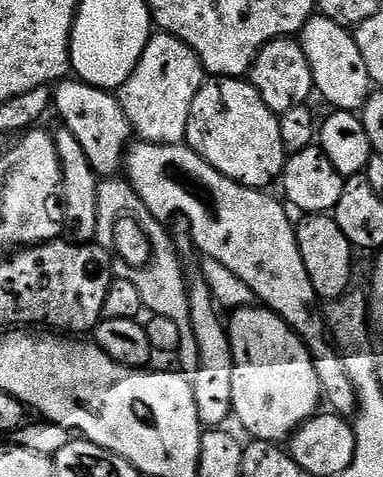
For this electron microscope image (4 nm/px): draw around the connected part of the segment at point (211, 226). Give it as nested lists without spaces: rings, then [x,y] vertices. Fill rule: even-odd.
[[[184,142],[174,145],[133,143],[125,155],[123,171],[126,173],[128,183],[136,192],[136,200],[146,206],[153,221],[172,219],[175,221],[179,218],[187,224],[188,231],[192,233],[195,251],[197,253],[200,251],[201,257],[226,266],[226,270],[230,270],[230,274],[234,274],[234,278],[242,278],[242,282],[246,282],[253,297],[263,307],[277,312],[297,332],[316,364],[320,390],[323,399],[328,404],[327,407],[337,416],[351,417],[358,408],[356,387],[348,373],[345,357],[343,355],[340,357],[332,349],[331,342],[328,341],[328,332],[324,329],[326,316],[325,313],[324,316],[320,313],[320,308],[316,305],[318,297],[310,274],[302,262],[294,220],[288,217],[289,209],[279,199],[277,199],[278,201],[271,200],[267,191],[235,184],[230,178],[226,178],[221,172],[214,170],[214,166],[206,163],[193,148],[188,147]]]

